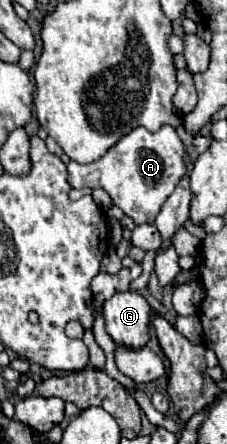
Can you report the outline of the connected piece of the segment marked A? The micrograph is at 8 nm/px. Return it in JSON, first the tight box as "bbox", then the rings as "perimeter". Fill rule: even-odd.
{"bbox":[68,126,188,224],"perimeter":[[[138,126],[114,144],[100,160],[92,164],[68,164],[68,182],[72,188],[102,188],[112,202],[122,208],[136,224],[152,224],[166,198],[174,192],[188,170],[186,148],[172,126],[162,126],[158,132],[148,132]]]}

